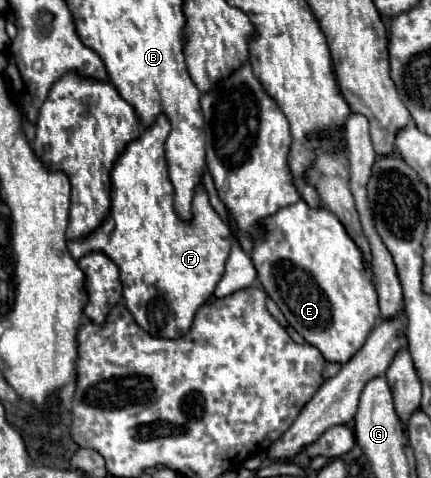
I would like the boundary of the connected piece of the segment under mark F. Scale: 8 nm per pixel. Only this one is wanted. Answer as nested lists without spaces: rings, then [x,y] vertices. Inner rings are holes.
[[[158,116],[156,124],[146,128],[144,134],[130,142],[124,154],[116,160],[112,170],[112,208],[108,218],[102,222],[98,230],[94,230],[84,240],[68,242],[68,250],[74,260],[80,260],[92,250],[100,250],[106,254],[120,270],[120,280],[124,286],[124,300],[126,308],[132,312],[136,324],[146,330],[154,338],[182,338],[192,328],[192,320],[200,306],[212,296],[218,280],[224,272],[224,262],[230,254],[232,234],[230,228],[220,220],[220,216],[212,210],[206,190],[200,186],[194,202],[192,212],[194,218],[190,224],[184,224],[174,212],[174,188],[168,180],[168,168],[164,160],[164,140],[168,136],[168,120],[166,116]]]

